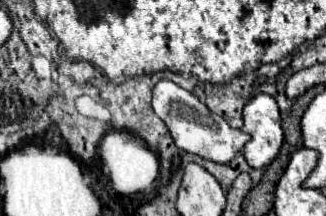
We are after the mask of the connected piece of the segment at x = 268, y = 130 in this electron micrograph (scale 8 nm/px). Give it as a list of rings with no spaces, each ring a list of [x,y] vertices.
[[[258,94],[244,106],[242,118],[242,130],[250,134],[244,146],[244,158],[252,168],[266,168],[280,152],[284,138],[278,104],[272,96]]]

